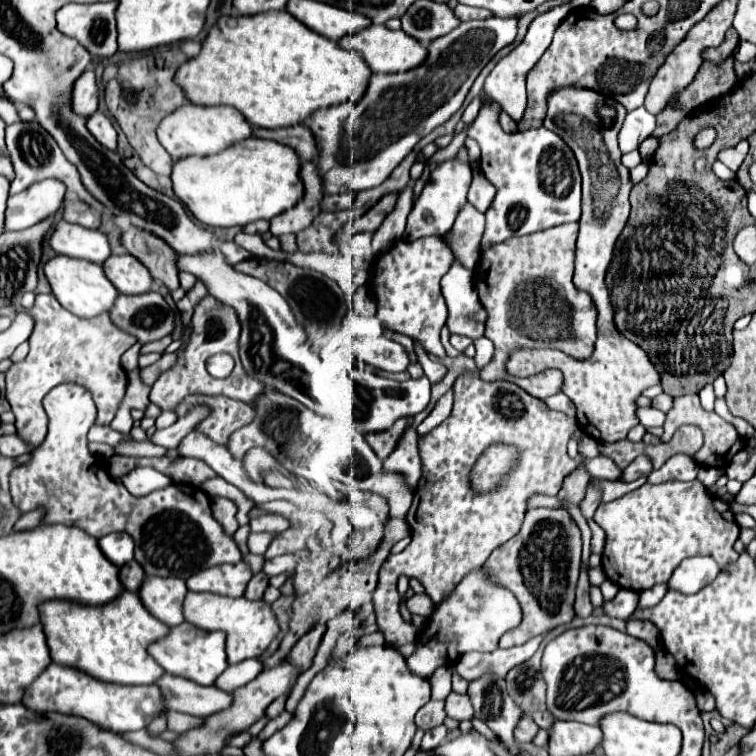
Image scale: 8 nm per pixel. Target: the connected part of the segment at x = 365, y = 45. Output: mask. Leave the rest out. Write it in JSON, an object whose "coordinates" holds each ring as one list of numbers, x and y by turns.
{"coordinates":[[371,24,369,28,363,28,361,32,353,32,345,36,343,40,339,40,339,44,345,46,347,50,355,50,357,54,361,54,361,58,367,62,367,66,373,72,385,72,385,74,411,70,427,58,427,48,415,38,407,36,403,30,395,32,395,30,389,30,387,26,375,26,375,24]]}

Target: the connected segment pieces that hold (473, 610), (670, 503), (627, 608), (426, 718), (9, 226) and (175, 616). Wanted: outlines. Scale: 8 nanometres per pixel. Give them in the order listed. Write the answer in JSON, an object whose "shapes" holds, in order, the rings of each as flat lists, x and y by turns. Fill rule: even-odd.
{"shapes":[[[475,568,463,578,463,582,453,590,453,594,445,602,435,606,427,624,427,634,423,634,423,640,417,644,415,652,407,658,407,666,413,674,429,678,435,672,435,668,451,666,465,652,497,650,499,638,507,630,517,628,519,622,521,622,521,606,517,598,509,590,493,586,483,568]],[[669,480,663,484,643,484,641,488,613,500,605,502,597,508,593,518,605,532,605,550,603,550,603,572,607,578,617,584,619,588,627,590,647,590,659,582,667,582,673,570,679,566,683,558,689,556,703,556,709,554,717,560,717,564,723,568,739,558,739,554,733,550,735,540,739,538,739,524,735,522,735,516,731,512,731,506,711,494,699,480,681,482,681,480]],[[619,590,619,594,617,594,611,602,603,604,603,610,605,610,609,616,613,616,613,618,627,620,627,618,635,612,637,604,639,604,639,594]],[[429,700,425,706,419,708,415,716,415,724,421,730,431,730,435,726,441,726,445,720,445,700]],[[43,180,11,196,5,210,5,230,19,232,53,216,61,208,63,196,65,186,59,180]],[[145,576,145,584,141,584,141,592,137,594,149,614,163,624,177,626,183,622,181,606,187,594,185,580,177,576]]]}

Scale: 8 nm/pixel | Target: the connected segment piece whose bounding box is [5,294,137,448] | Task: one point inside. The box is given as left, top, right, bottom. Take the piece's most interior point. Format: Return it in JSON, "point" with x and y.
{"point":[64,348]}

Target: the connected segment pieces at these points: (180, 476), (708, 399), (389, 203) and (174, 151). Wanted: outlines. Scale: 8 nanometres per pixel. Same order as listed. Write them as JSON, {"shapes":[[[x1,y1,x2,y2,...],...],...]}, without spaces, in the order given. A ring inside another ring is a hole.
{"shapes":[[[165,456,163,458,143,458,141,466,157,468,157,470,169,474,173,482,185,482,185,484,193,484,193,486,199,486,207,478,217,476,205,462,199,462,193,458,179,458,175,462,169,462,169,458,165,458]],[[707,384,707,386,699,392,699,396,701,396,701,404,703,404,703,408,705,408,705,410,713,410,713,402,715,402,713,384]],[[397,194,383,196,369,212,365,212,359,220,353,222,355,232,373,232,375,228,379,228,379,224,383,222,383,218,393,210,395,200,397,200]],[[185,102,157,126,157,138,173,160,183,156,211,156,249,136,253,136,251,124,245,122,241,112,237,112,233,106,195,106]]]}

